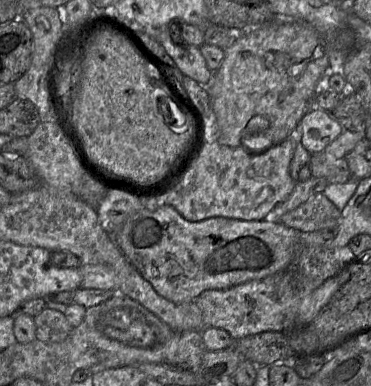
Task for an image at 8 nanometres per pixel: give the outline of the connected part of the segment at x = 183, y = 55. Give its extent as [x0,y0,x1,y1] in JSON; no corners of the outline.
[157,25,211,84]

